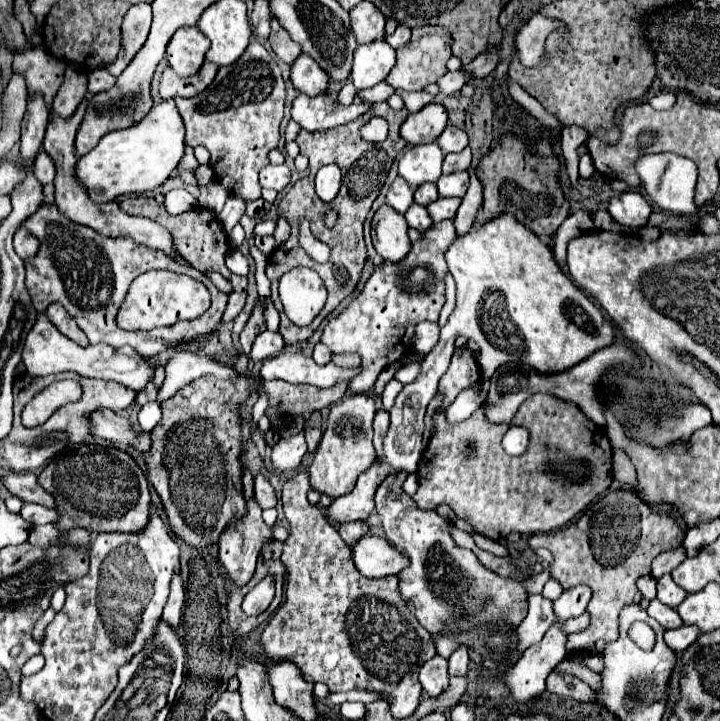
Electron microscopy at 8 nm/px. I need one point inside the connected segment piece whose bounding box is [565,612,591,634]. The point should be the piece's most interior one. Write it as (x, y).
(579, 624)

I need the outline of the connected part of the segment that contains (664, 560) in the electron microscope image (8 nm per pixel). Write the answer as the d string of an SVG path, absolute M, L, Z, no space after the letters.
M681 546L677 550L673 550L673 552L663 552L661 556L657 556L653 560L651 576L659 580L663 574L671 574L683 560L685 560L685 552L681 552Z

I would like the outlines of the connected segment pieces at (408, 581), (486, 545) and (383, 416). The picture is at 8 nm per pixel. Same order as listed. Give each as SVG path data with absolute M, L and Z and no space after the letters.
M405 470L397 472L393 476L389 474L387 478L383 478L383 482L379 484L379 488L375 492L375 510L381 516L381 524L383 524L383 530L387 534L387 540L401 554L405 554L409 558L409 566L405 570L401 570L401 574L397 574L397 576L399 576L401 598L407 602L411 614L431 634L437 634L445 624L451 624L455 620L459 622L459 630L463 630L463 632L467 632L467 630L471 630L475 626L493 622L493 620L501 620L503 624L517 626L525 618L525 610L527 610L527 592L525 592L525 588L517 580L501 578L495 572L487 570L471 550L457 546L453 542L449 530L447 530L449 522L445 518L441 518L437 512L417 508L415 500L401 490L405 478L407 478Z
M474 532L472 534L473 539L478 547L481 549L497 556L506 557L508 555L508 548L506 546L500 545L499 543L481 536L481 534Z
M379 410L377 416L375 416L375 422L373 422L373 430L375 430L375 436L373 436L373 444L375 444L375 450L379 456L383 456L383 438L389 430L389 414L385 410Z

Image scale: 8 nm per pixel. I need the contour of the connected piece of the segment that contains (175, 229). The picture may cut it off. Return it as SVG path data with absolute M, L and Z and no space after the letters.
M137 196L137 198L127 198L127 200L121 200L121 210L131 214L131 216L145 216L145 218L151 218L155 220L157 224L161 224L163 228L169 230L171 238L173 238L173 246L175 246L175 252L185 258L193 268L201 270L201 272L219 272L221 276L225 276L231 286L233 286L233 292L229 294L229 304L227 304L227 310L223 314L223 324L231 322L245 306L245 298L247 298L247 278L245 276L237 276L233 274L227 266L225 266L225 256L229 252L229 240L227 240L227 234L221 226L221 222L217 220L215 212L209 210L209 208L195 208L195 210L189 210L189 212L183 212L179 216L171 216L163 204L157 204L151 196Z

